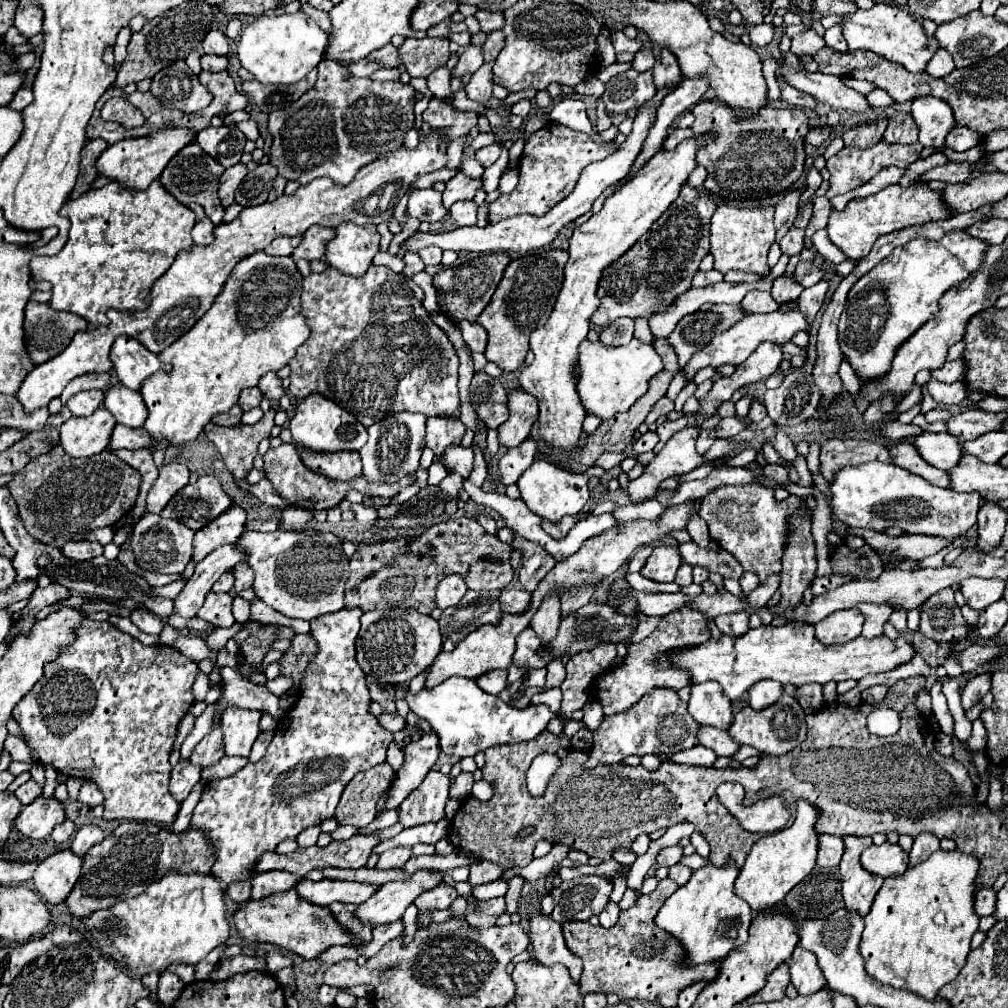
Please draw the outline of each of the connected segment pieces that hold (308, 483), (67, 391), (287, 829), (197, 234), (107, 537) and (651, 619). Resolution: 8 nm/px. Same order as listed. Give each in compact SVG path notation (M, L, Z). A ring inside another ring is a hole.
M282 443L278 449L268 449L268 453L264 455L264 473L266 473L266 479L272 481L272 485L276 487L276 491L288 499L288 503L292 507L300 507L300 509L306 509L306 511L318 511L318 509L332 509L336 507L350 489L356 489L364 495L378 495L378 497L386 497L386 495L398 495L404 487L416 483L416 473L412 475L404 475L400 481L396 481L394 485L388 485L388 483L372 483L368 481L364 475L360 477L354 477L352 481L334 481L334 479L328 479L324 475L318 475L314 471L310 471L294 445L286 445Z
M106 371L106 373L88 373L88 375L82 375L82 377L76 377L76 379L72 379L72 381L64 387L60 399L62 399L62 403L66 403L66 401L68 401L74 393L78 393L78 391L104 389L104 387L108 387L110 379L112 379L112 373L110 373L110 371Z
M354 607L338 613L326 613L310 621L310 633L318 643L318 651L306 667L298 701L294 703L292 713L288 711L278 721L278 731L268 745L264 759L254 765L248 763L248 771L244 767L238 773L226 779L210 781L204 787L202 799L192 813L192 825L202 827L212 837L212 843L216 845L216 863L212 873L226 885L234 881L250 881L264 851L274 851L280 841L294 839L306 827L320 825L320 821L330 819L340 801L342 789L350 783L350 779L360 771L384 763L392 733L386 731L370 711L366 711L366 675L356 663L354 651L354 641L360 631L360 615L362 609Z
M208 217L196 221L196 225L194 225L194 229L192 229L192 239L194 239L194 243L196 243L196 245L206 245L206 243L210 243L210 239L212 239L212 229L214 229L214 223L212 223Z
M94 529L94 531L88 531L82 539L86 539L86 541L98 541L98 543L102 543L102 545L106 545L106 543L110 543L112 539L114 539L114 531L112 529Z
M644 616L634 635L626 641L627 645L638 643L646 638L666 616Z

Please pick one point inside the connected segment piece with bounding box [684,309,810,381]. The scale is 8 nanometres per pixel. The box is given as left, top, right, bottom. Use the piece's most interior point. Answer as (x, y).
(733, 346)

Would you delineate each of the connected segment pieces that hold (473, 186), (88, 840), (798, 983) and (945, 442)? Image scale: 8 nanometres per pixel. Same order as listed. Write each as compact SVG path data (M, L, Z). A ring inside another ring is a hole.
M462 171L456 173L456 177L452 177L446 183L446 191L444 191L444 205L450 209L456 201L464 201L464 199L474 199L476 191L482 187L482 177L480 179L472 179L468 175L464 175Z
M84 825L76 831L74 841L72 841L72 851L76 855L84 855L92 845L100 843L104 839L104 833L98 825Z
M796 947L790 957L790 977L798 995L812 995L826 987L826 979L816 963L816 955Z
M924 433L914 439L920 455L934 467L950 471L960 463L962 447L950 433Z

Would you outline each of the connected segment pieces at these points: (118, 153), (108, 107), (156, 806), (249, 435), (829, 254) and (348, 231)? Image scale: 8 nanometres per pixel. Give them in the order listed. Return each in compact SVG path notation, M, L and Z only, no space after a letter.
M166 127L166 129L158 129L152 131L146 137L138 137L138 139L124 139L118 141L114 145L110 145L104 155L98 159L98 171L104 177L110 177L126 187L132 189L146 189L154 179L160 177L160 173L164 171L164 167L168 165L168 161L186 145L196 141L196 131L192 129L182 129L182 127Z
M124 97L110 99L102 109L102 119L120 121L126 125L142 125L144 123L142 113L132 103L128 103Z
M82 621L76 629L76 639L70 647L66 647L64 651L58 653L58 657L50 663L44 665L44 675L42 679L30 689L30 693L26 693L18 707L14 707L12 715L16 719L16 723L20 725L22 729L22 735L24 735L24 741L26 745L30 747L32 751L32 759L44 767L54 767L58 773L66 775L66 777L80 777L80 779L88 779L88 781L94 781L100 791L104 793L104 819L130 819L130 821L156 821L156 823L164 823L164 827L170 827L178 809L180 809L180 803L170 795L168 791L168 779L170 779L170 763L168 763L168 757L170 757L170 751L172 751L172 745L174 745L174 737L176 737L176 731L178 731L178 723L180 719L188 713L188 709L192 707L194 703L194 697L192 697L192 683L196 681L196 675L198 675L198 663L184 657L180 651L176 651L174 647L168 647L168 645L142 645L138 643L136 639L132 639L130 635L118 631L116 627L112 627L108 621Z
M272 403L270 411L264 413L264 417L256 425L238 423L234 427L218 427L214 423L208 423L204 427L206 437L216 445L224 463L228 465L228 471L234 477L244 479L250 473L252 461L258 453L258 443L270 437L276 411L278 403Z
M822 229L822 231L816 231L814 233L814 237L812 237L812 241L814 241L814 247L816 247L816 251L828 261L828 263L832 263L832 265L838 265L838 263L842 263L842 261L846 261L846 257L842 255L842 251L838 251L832 243L830 243L830 239L828 239L828 233L826 233L826 229Z
M340 223L336 227L336 237L326 247L326 261L328 261L328 265L336 267L342 273L362 277L366 273L366 269L372 265L374 255L378 253L378 241L380 241L380 235L376 231L376 225Z

